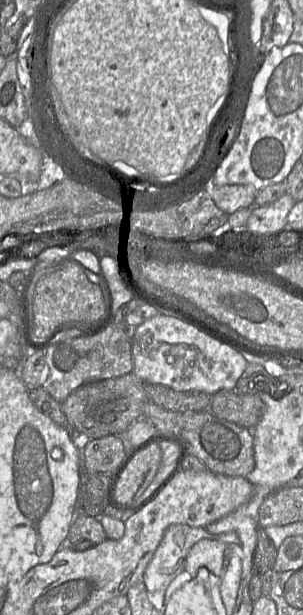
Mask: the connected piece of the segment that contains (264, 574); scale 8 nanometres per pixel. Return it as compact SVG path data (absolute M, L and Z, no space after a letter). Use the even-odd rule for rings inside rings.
M258 525L256 531L256 548L252 560L252 575L257 575L262 581L262 596L271 592L272 571L277 558L277 550L264 528Z

